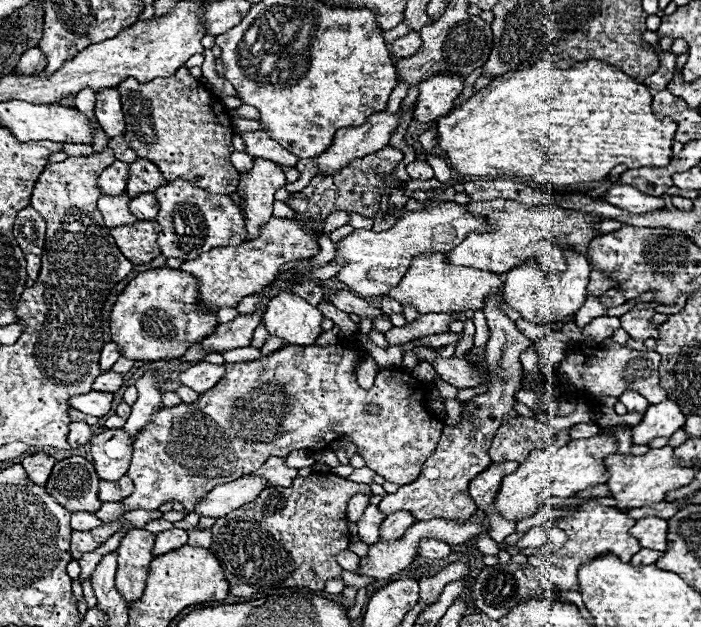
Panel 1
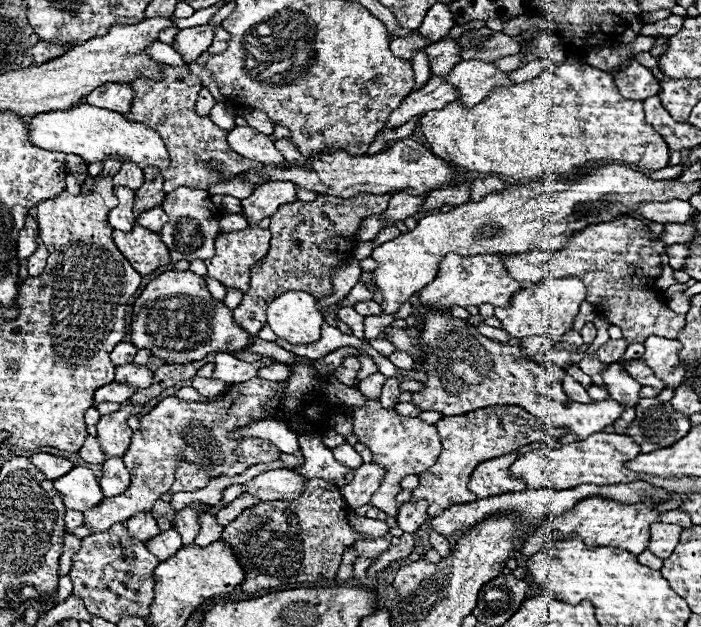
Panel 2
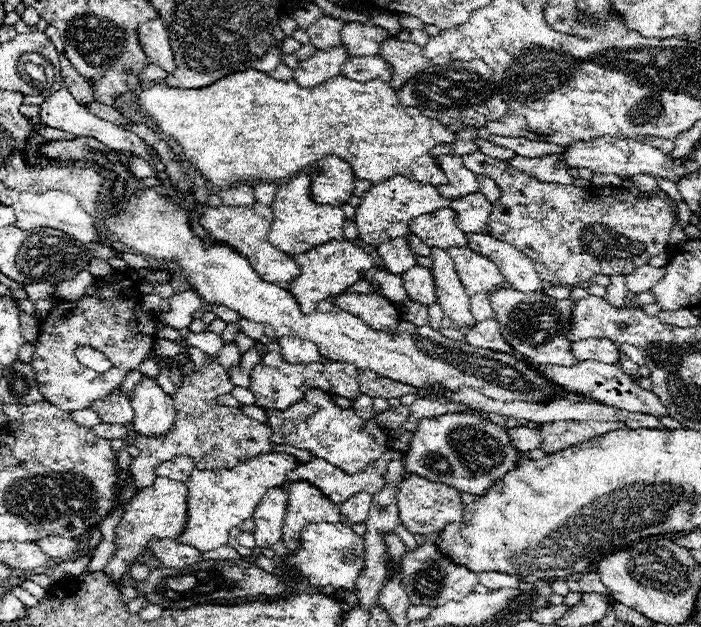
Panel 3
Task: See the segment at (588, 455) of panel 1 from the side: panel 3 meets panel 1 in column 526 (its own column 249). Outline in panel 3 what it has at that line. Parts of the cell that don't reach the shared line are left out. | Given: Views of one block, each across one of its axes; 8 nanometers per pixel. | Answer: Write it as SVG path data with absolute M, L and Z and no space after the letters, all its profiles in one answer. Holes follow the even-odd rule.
M284 452L258 454L246 462L236 464L234 468L216 468L216 470L194 470L186 480L188 486L188 522L180 542L188 544L200 552L216 550L228 544L228 532L240 526L246 518L252 518L252 512L268 488L284 486L288 472L300 462Z

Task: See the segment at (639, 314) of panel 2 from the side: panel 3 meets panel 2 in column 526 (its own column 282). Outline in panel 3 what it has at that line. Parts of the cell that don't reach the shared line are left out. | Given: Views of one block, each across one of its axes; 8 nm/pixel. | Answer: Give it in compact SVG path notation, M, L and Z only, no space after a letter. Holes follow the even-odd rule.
M252 204L252 206L218 206L218 208L212 208L208 206L204 210L204 214L200 216L200 224L206 228L208 236L216 242L226 242L230 246L234 246L238 252L242 252L252 268L256 270L256 274L266 280L266 282L292 282L294 278L300 276L300 266L296 264L296 260L274 248L270 242L268 242L268 230L270 230L270 222L272 222L272 208L270 206L264 206L264 204Z

